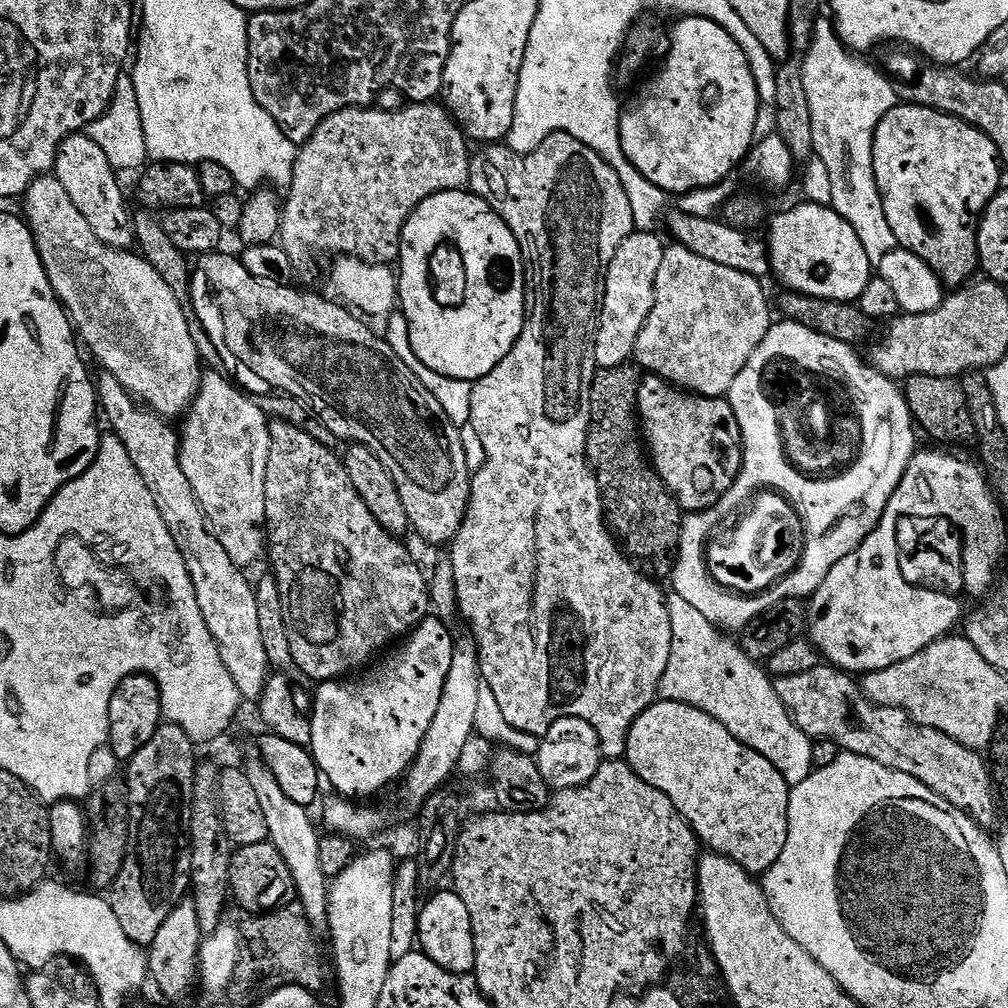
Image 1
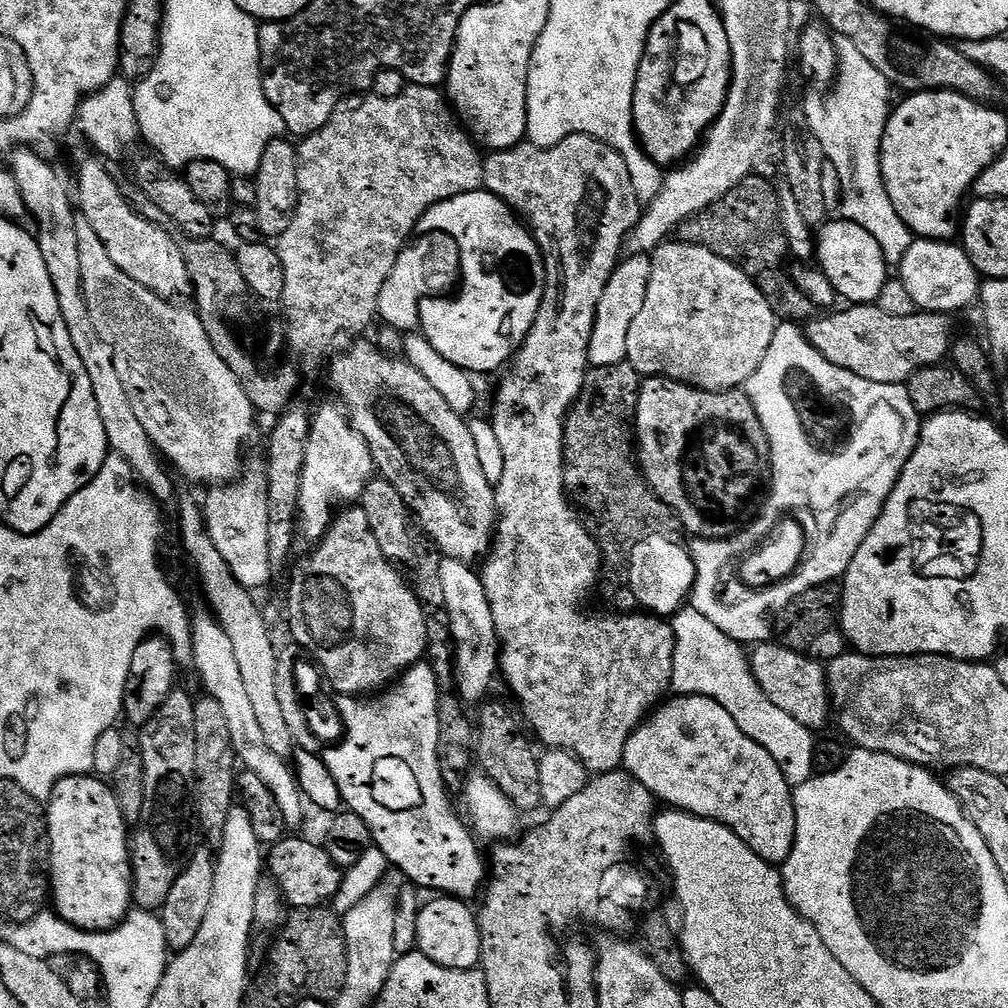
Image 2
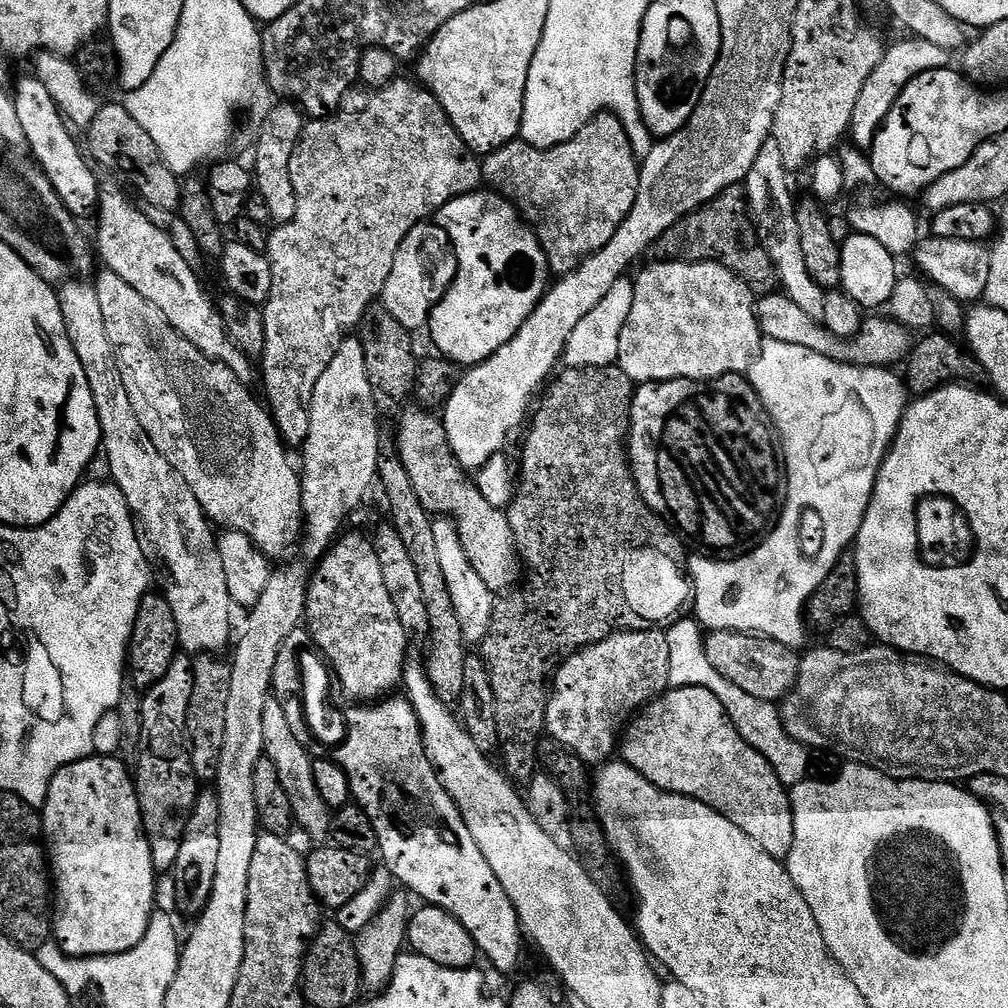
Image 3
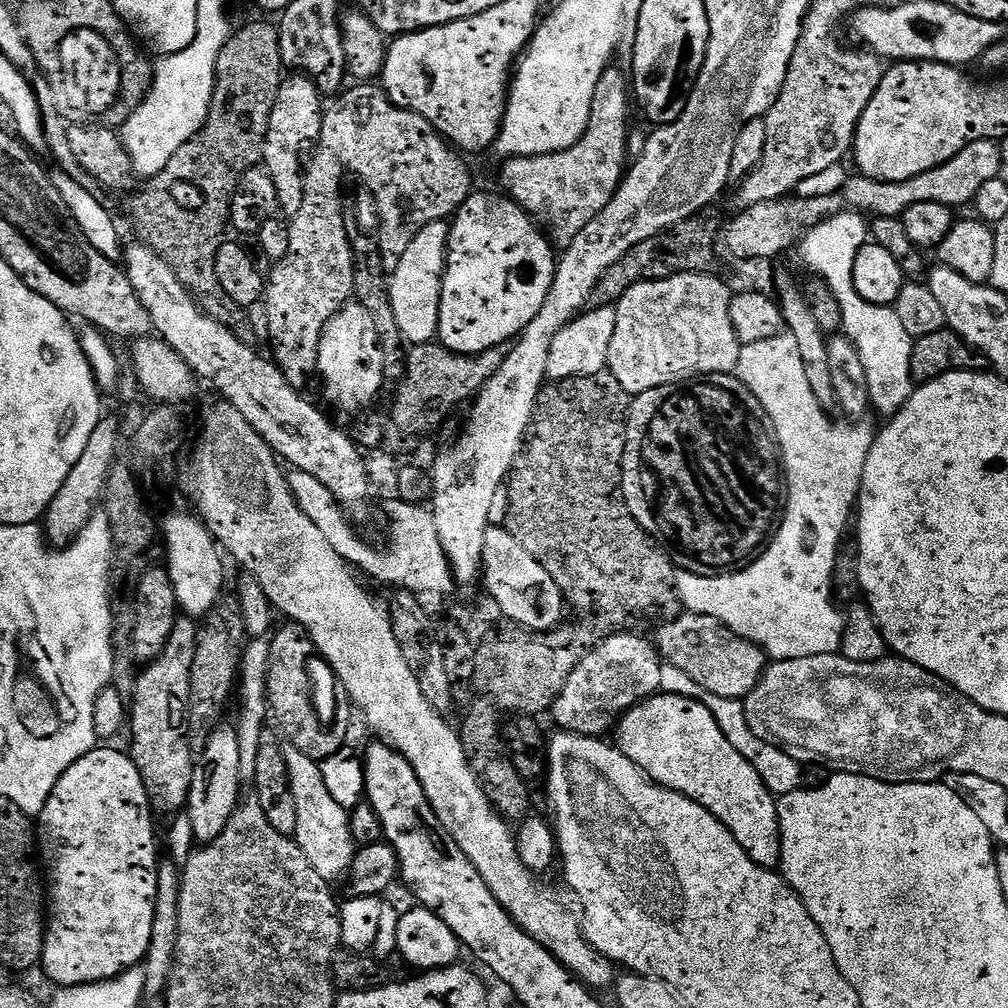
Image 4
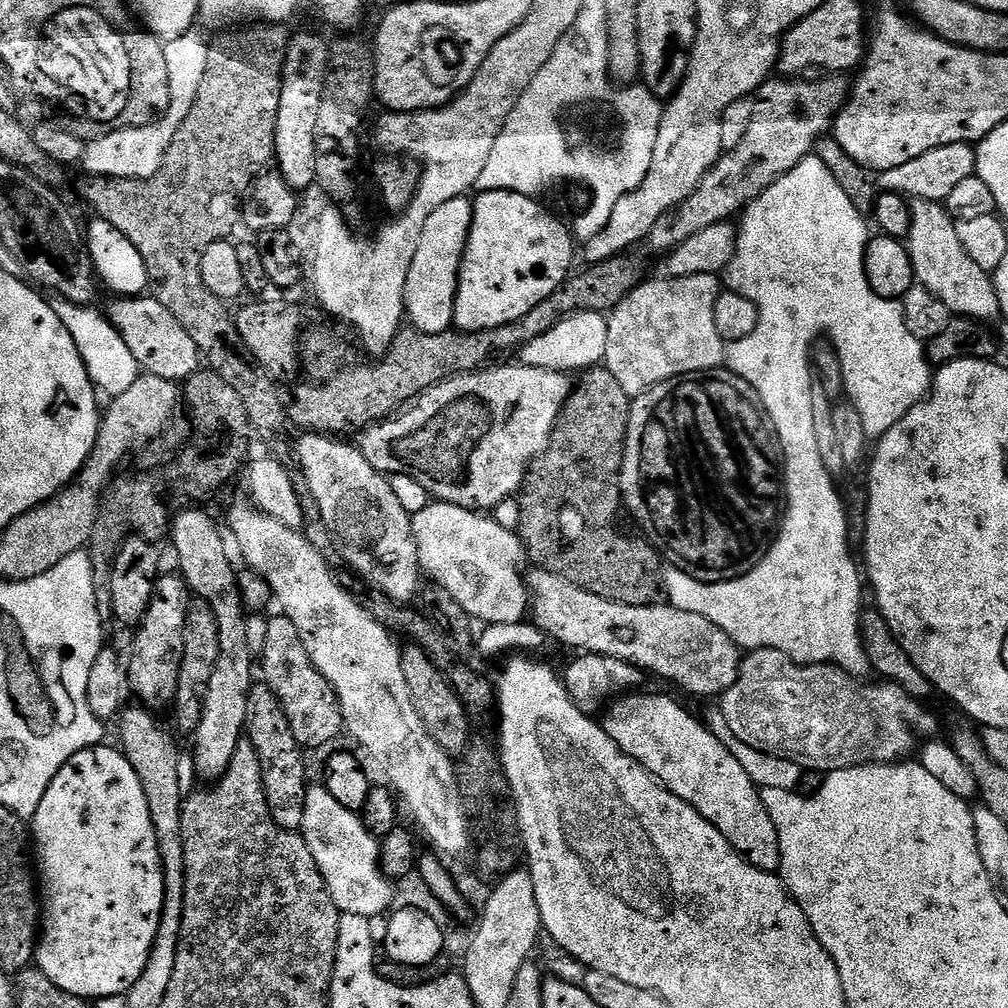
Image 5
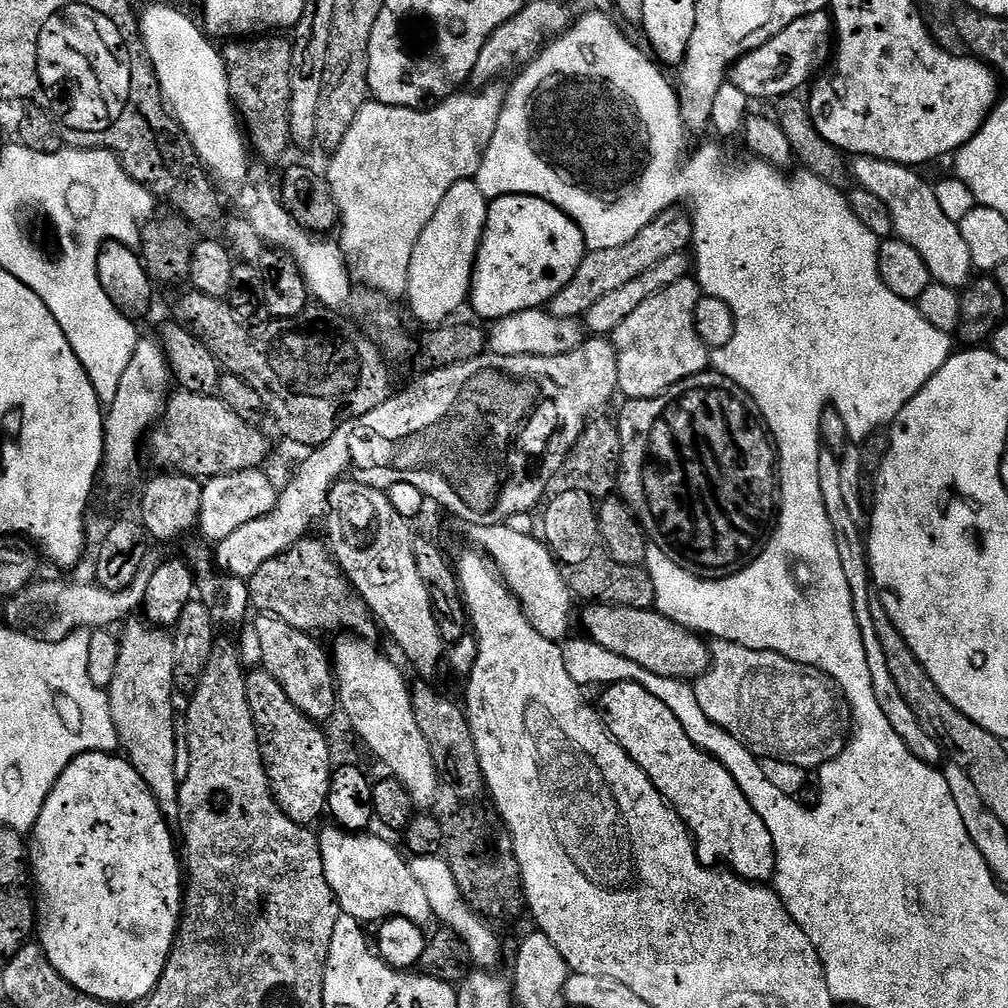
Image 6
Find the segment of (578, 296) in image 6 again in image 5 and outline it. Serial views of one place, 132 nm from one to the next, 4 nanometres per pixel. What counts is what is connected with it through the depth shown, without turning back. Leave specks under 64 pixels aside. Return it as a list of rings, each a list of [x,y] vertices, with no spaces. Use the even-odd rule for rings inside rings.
[[[840,74],[820,78],[824,80],[808,79],[812,78],[769,78],[760,85],[754,96],[756,101],[754,118],[750,122],[750,130],[746,130],[746,138],[738,142],[735,150],[721,155],[720,161],[706,173],[698,190],[694,190],[694,194],[690,194],[686,202],[662,214],[662,218],[654,222],[650,234],[646,237],[646,244],[649,244],[654,251],[660,252],[659,254],[667,254],[673,252],[682,242],[686,242],[686,238],[694,238],[694,234],[699,234],[709,226],[739,217],[744,209],[753,204],[777,178],[785,176],[790,170],[794,170],[794,166],[798,166],[798,162],[813,155],[819,141],[833,131],[840,109],[848,102],[850,84],[849,81],[844,81],[847,79]]]

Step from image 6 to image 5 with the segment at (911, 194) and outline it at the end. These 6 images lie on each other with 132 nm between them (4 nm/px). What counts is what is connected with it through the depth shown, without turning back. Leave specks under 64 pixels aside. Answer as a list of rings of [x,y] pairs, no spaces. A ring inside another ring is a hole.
[[[912,200],[910,204],[910,230],[906,247],[912,259],[916,284],[930,290],[951,310],[953,317],[989,322],[1001,319],[1000,303],[993,277],[958,242],[956,221],[948,215],[947,207],[934,200]]]

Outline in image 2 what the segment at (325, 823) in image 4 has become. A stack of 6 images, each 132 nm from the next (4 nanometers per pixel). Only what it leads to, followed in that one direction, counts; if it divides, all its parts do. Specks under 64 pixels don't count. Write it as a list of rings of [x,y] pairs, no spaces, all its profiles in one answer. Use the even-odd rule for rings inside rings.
[[[184,500],[180,504],[180,540],[184,543],[184,550],[192,559],[196,572],[200,575],[200,584],[204,587],[204,596],[208,599],[207,607],[210,609],[216,621],[226,630],[230,637],[230,643],[234,646],[234,654],[238,657],[238,671],[242,673],[242,682],[246,689],[246,695],[250,698],[254,714],[258,721],[266,742],[274,754],[285,758],[293,755],[296,743],[286,727],[286,721],[278,702],[278,674],[276,662],[278,648],[272,645],[272,636],[268,633],[268,624],[256,605],[256,600],[249,589],[242,587],[238,578],[230,572],[230,566],[226,566],[222,554],[218,554],[218,546],[210,538],[208,528],[204,524],[204,514],[199,503],[192,500]]]

